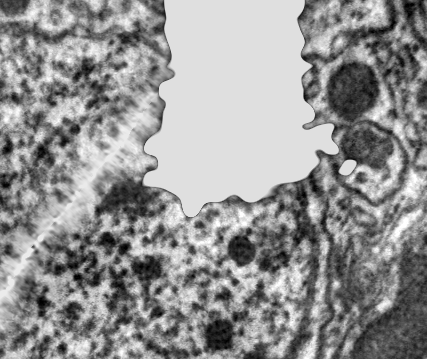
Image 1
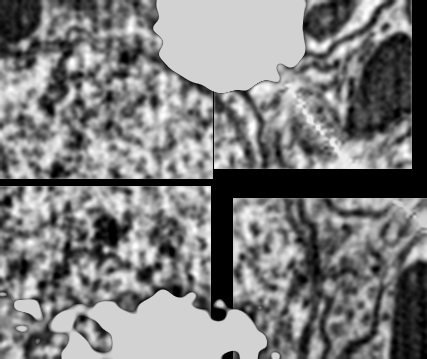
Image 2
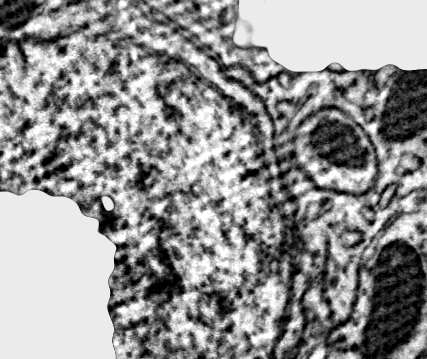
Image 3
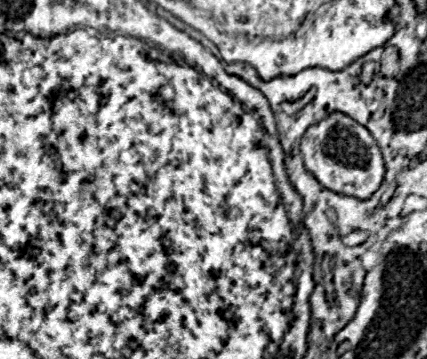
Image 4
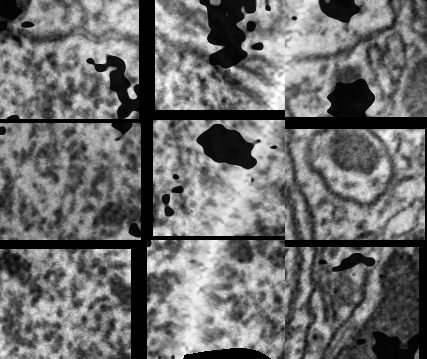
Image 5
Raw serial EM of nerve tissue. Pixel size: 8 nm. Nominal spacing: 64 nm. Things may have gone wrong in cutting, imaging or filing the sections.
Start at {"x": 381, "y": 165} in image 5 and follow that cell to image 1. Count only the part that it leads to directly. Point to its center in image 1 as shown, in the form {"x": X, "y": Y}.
{"x": 369, "y": 160}

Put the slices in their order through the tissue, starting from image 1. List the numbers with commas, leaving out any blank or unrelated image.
1, 5, 4, 3, 2

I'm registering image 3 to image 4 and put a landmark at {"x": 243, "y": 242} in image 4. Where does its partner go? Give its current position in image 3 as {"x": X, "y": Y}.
{"x": 243, "y": 242}

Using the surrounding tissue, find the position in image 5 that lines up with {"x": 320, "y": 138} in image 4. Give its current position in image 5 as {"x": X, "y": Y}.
{"x": 320, "y": 139}

